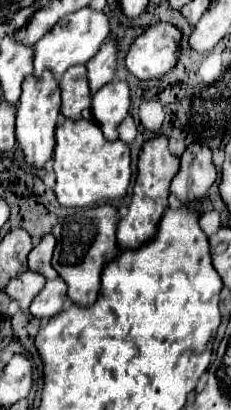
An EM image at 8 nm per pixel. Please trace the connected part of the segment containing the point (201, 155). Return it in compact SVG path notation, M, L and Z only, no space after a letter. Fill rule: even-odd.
M193 143L181 155L181 169L171 183L171 193L183 203L201 199L215 181L215 167L211 161L211 149L201 143Z

